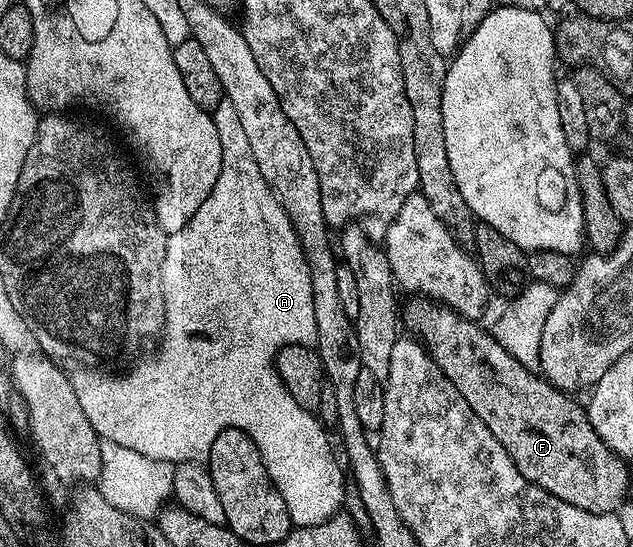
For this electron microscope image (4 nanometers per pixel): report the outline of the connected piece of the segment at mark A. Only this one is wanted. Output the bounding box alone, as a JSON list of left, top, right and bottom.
[71,100,346,527]

